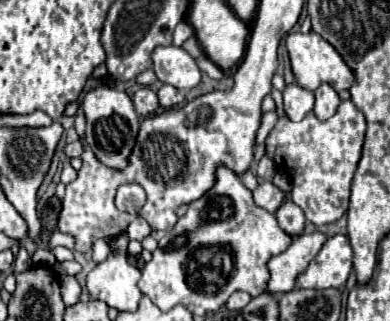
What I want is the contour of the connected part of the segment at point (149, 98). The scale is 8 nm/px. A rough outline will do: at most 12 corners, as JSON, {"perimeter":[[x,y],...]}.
{"perimeter":[[150,88],[134,94],[136,112],[142,118],[156,114],[158,96]]}

